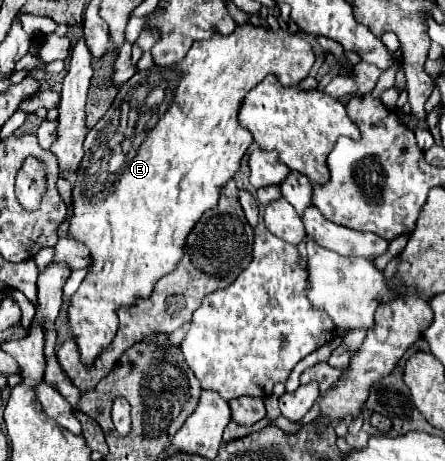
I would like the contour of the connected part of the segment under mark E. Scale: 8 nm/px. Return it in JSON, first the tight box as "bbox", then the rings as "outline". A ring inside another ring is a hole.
{"bbox":[67,25,315,369],"outline":[[[243,25],[243,27],[237,27],[231,35],[225,35],[225,37],[213,37],[213,39],[207,39],[207,41],[197,41],[189,53],[183,57],[181,65],[175,65],[175,67],[169,67],[169,69],[157,69],[153,67],[147,75],[145,71],[137,71],[127,83],[123,83],[119,87],[119,93],[115,97],[115,101],[111,103],[109,111],[97,121],[95,127],[89,129],[87,137],[85,137],[85,143],[83,143],[83,161],[77,169],[77,173],[73,173],[73,203],[71,203],[71,217],[69,217],[69,237],[87,245],[89,249],[89,257],[91,257],[91,263],[87,267],[87,277],[85,281],[81,283],[79,291],[71,297],[71,305],[69,305],[69,315],[67,315],[67,327],[77,343],[77,349],[79,349],[79,355],[81,355],[81,363],[89,369],[95,365],[97,357],[101,355],[101,351],[105,351],[111,341],[115,339],[115,333],[117,333],[117,327],[119,327],[119,317],[117,317],[117,311],[119,309],[131,309],[133,305],[137,305],[139,299],[145,299],[145,297],[151,297],[157,281],[171,273],[179,263],[181,263],[181,257],[183,257],[183,249],[185,249],[185,241],[187,241],[187,235],[193,231],[193,225],[197,225],[197,221],[205,215],[205,211],[213,209],[213,205],[217,205],[219,197],[221,197],[221,189],[223,185],[235,177],[235,173],[239,171],[239,163],[241,163],[241,157],[245,155],[247,147],[251,145],[253,137],[247,129],[243,129],[237,121],[237,111],[241,107],[241,101],[243,97],[253,89],[257,87],[267,75],[275,73],[281,81],[281,85],[299,85],[307,75],[309,75],[309,69],[313,65],[315,57],[313,57],[313,51],[309,47],[307,41],[299,39],[297,35],[293,33],[287,33],[287,31],[269,31],[269,29],[263,29],[263,27],[255,27],[255,25]]]}

